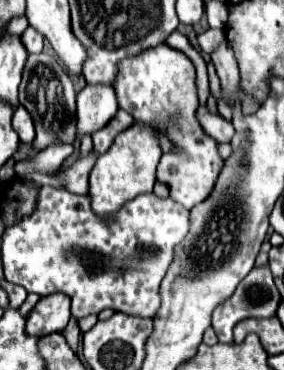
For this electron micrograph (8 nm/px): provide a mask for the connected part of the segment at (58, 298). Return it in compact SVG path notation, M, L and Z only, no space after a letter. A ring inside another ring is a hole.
M64 294L40 298L32 312L26 316L26 332L30 336L46 336L62 332L70 320L70 300Z

